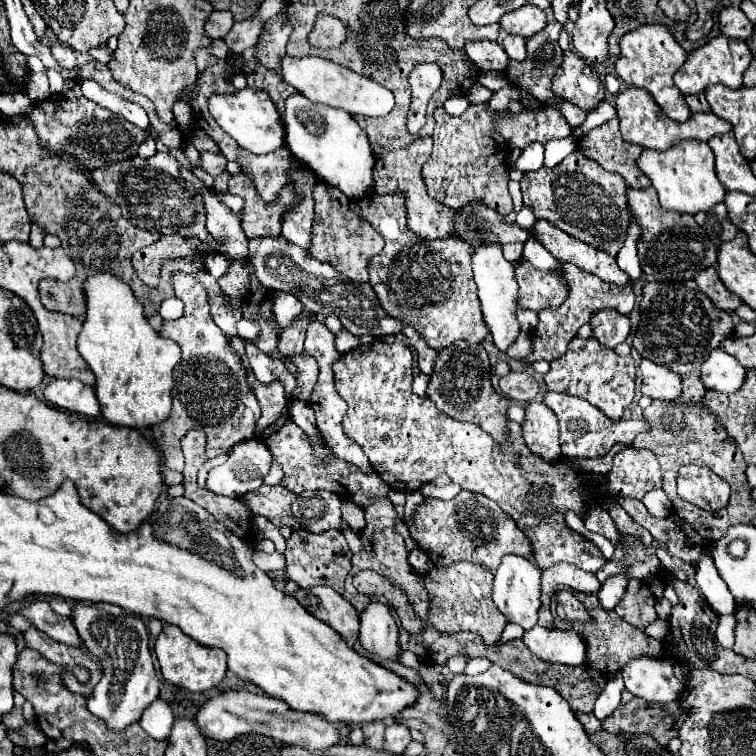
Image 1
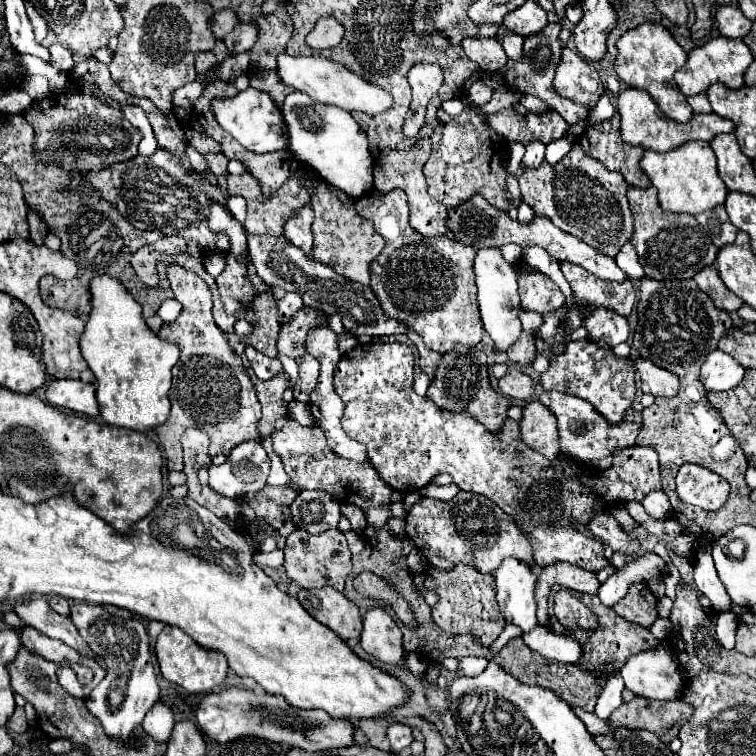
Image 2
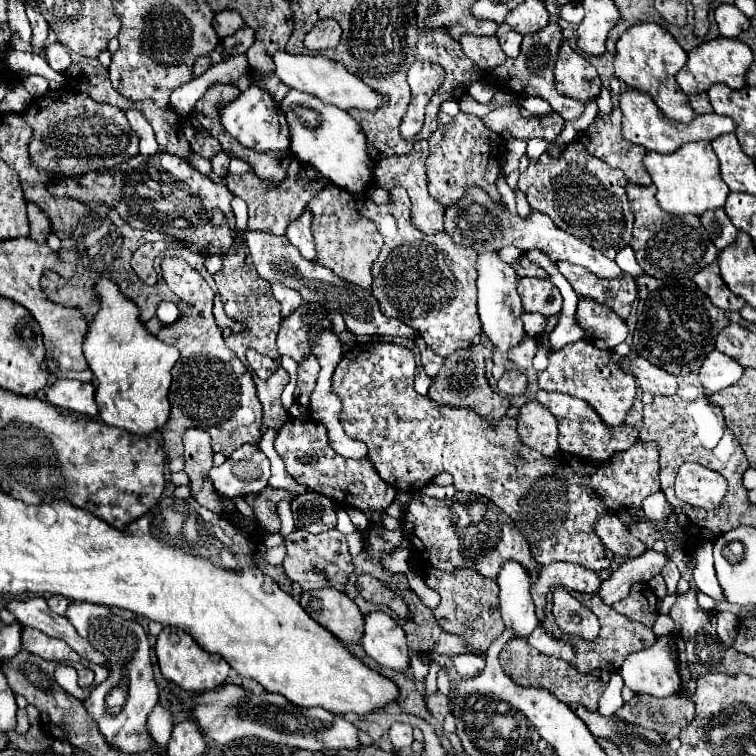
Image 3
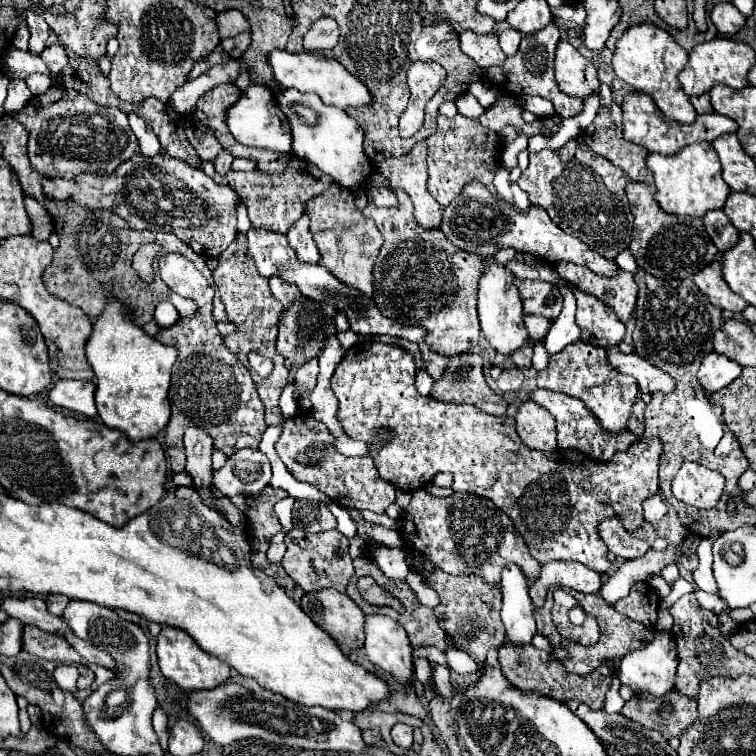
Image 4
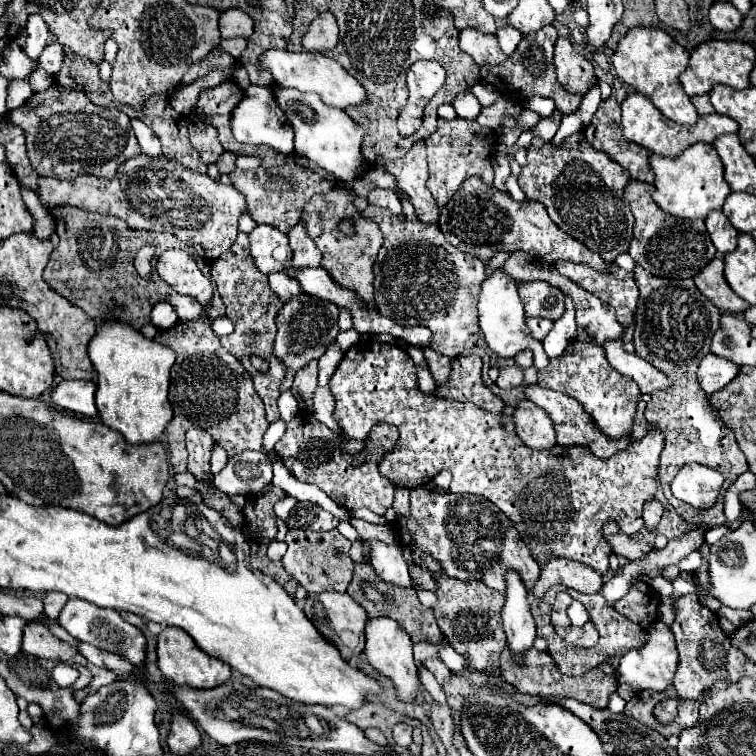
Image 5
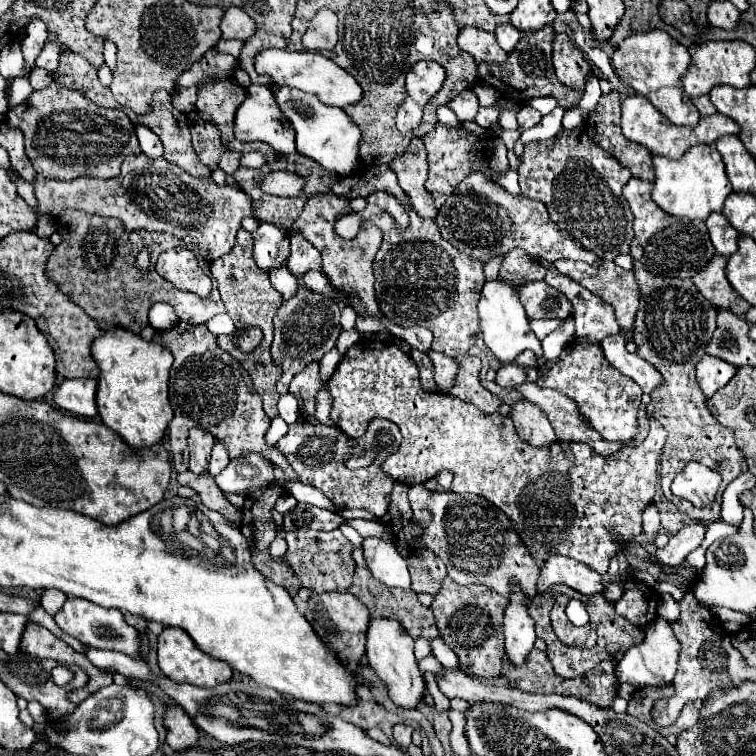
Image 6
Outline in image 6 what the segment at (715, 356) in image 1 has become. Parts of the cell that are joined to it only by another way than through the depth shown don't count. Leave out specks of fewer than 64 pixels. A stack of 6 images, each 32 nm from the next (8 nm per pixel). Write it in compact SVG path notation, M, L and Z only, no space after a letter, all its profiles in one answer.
M704 356L698 364L696 364L696 376L698 376L698 384L704 392L706 398L710 398L714 392L718 392L722 386L726 386L732 376L736 374L736 366L714 358L714 356Z

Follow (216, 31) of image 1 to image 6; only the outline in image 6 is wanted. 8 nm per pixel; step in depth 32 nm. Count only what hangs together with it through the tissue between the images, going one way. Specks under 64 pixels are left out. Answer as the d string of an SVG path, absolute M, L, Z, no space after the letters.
M232 6L224 12L220 30L222 30L222 38L226 40L248 40L256 28L254 28L254 20L248 14Z

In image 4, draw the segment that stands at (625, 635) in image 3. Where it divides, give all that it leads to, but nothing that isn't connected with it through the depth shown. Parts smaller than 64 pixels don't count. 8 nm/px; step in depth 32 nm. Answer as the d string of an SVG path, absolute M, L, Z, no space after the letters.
M572 590L570 594L582 604L582 608L588 608L588 612L590 612L592 616L596 616L596 620L598 620L598 624L600 624L600 628L602 628L602 636L600 636L600 640L598 640L594 646L585 647L575 644L563 639L561 635L558 634L558 630L556 630L556 626L554 626L554 622L552 622L552 616L550 616L550 608L553 606L552 592L548 594L546 604L544 604L540 610L534 612L534 614L536 614L538 630L540 630L544 636L550 638L550 642L552 642L554 648L554 656L560 660L568 672L588 674L588 672L592 672L594 668L602 666L602 664L608 664L608 666L612 666L612 668L616 670L616 668L620 666L620 660L622 660L628 652L638 650L638 648L644 648L644 644L648 644L648 642L652 640L652 636L654 636L652 628L648 628L648 626L644 626L644 624L636 624L636 622L628 620L624 614L618 614L610 604L604 602L604 598L602 598L600 594L583 594L576 592L576 590Z

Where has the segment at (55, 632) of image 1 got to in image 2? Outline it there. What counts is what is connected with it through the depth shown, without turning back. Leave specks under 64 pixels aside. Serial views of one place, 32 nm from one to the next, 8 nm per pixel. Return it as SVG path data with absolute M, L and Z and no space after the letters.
M34 598L34 600L28 600L28 602L22 602L22 604L16 604L14 606L16 614L32 628L38 628L40 632L44 632L46 636L50 638L56 638L56 640L62 640L64 644L72 646L74 650L78 650L80 654L84 656L92 656L96 658L96 654L88 648L88 644L80 638L76 626L72 624L70 618L66 616L60 616L56 614L48 602L44 598Z

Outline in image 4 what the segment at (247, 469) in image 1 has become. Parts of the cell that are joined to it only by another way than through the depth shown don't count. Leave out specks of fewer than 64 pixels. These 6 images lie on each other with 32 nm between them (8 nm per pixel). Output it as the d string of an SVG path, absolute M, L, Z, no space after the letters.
M242 448L232 454L226 464L218 470L212 470L212 484L222 496L248 496L258 494L270 482L270 462L266 454L252 448Z

